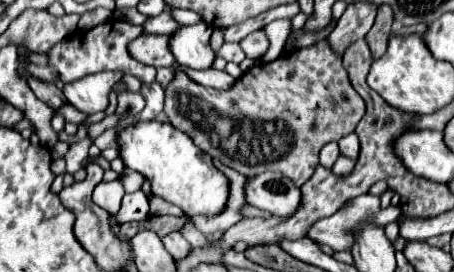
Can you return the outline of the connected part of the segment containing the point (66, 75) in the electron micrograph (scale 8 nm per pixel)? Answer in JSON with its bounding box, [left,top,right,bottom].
[29,18,149,82]

